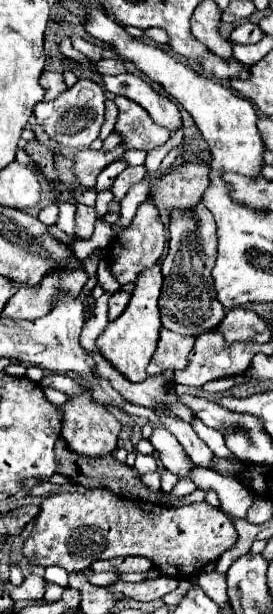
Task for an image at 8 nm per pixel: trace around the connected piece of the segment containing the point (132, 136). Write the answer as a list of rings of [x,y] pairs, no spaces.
[[[114,98],[118,106],[118,120],[116,120],[116,132],[120,132],[122,144],[126,148],[134,150],[154,150],[164,146],[170,140],[170,130],[156,126],[156,122],[128,98]]]

